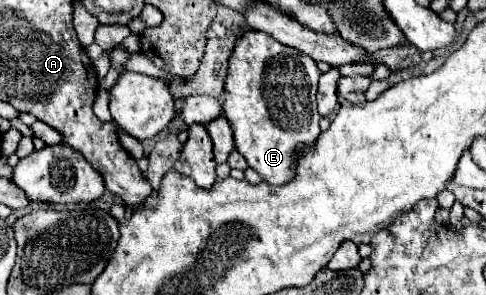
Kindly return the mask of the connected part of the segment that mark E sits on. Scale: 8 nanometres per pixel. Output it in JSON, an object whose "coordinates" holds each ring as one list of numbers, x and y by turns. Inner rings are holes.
{"coordinates":[[246,32,232,52,224,116,234,130,236,150,268,184,288,184,296,176,298,156,312,150,320,136,320,114,316,112,318,76,320,70,310,56,280,44,264,32]]}

